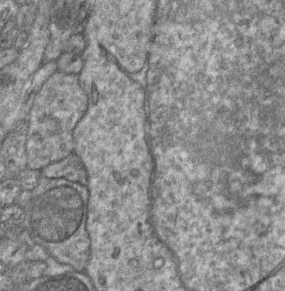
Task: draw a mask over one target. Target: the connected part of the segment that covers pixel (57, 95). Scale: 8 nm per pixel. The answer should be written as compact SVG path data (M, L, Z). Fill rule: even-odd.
M57 70L36 94L28 114L27 168L42 170L74 153L74 130L88 108L88 97L79 75Z

